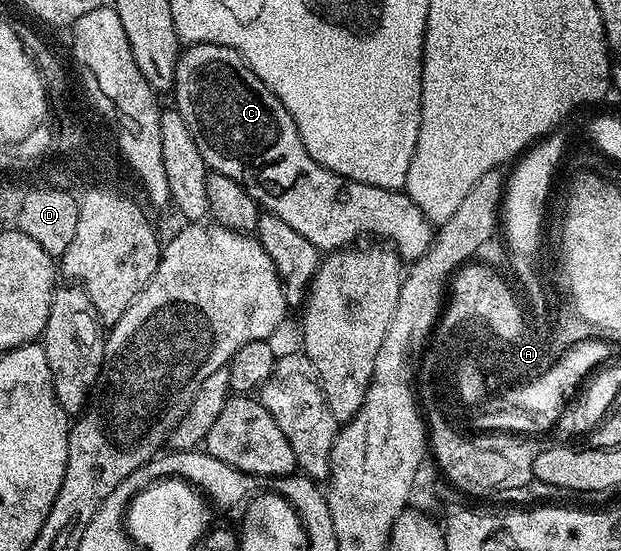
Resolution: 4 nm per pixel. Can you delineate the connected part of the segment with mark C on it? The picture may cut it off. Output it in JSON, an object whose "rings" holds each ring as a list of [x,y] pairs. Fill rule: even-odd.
{"rings":[[[209,43],[191,44],[191,46],[181,54],[180,62],[176,65],[176,78],[174,80],[174,96],[175,95],[175,110],[179,111],[181,117],[183,117],[189,127],[191,127],[192,134],[203,140],[205,144],[208,142],[209,145],[212,146],[213,153],[220,158],[214,161],[211,160],[211,170],[215,172],[215,174],[232,178],[238,185],[244,187],[265,212],[282,217],[282,221],[286,221],[286,225],[290,225],[290,227],[298,233],[302,233],[302,237],[306,237],[306,241],[310,241],[320,252],[331,253],[341,249],[351,248],[357,241],[363,240],[360,239],[363,235],[377,235],[377,237],[380,238],[377,240],[387,241],[394,248],[396,254],[400,256],[401,260],[404,261],[420,259],[432,247],[434,242],[434,224],[432,220],[424,215],[418,205],[414,205],[414,201],[403,190],[390,187],[375,187],[373,183],[367,181],[347,179],[343,173],[330,171],[325,164],[314,161],[314,157],[308,152],[306,145],[302,141],[300,130],[296,124],[296,118],[288,112],[286,105],[282,105],[282,101],[258,77],[258,73],[254,73],[252,66],[234,49],[223,47],[222,45],[210,45]]]}

